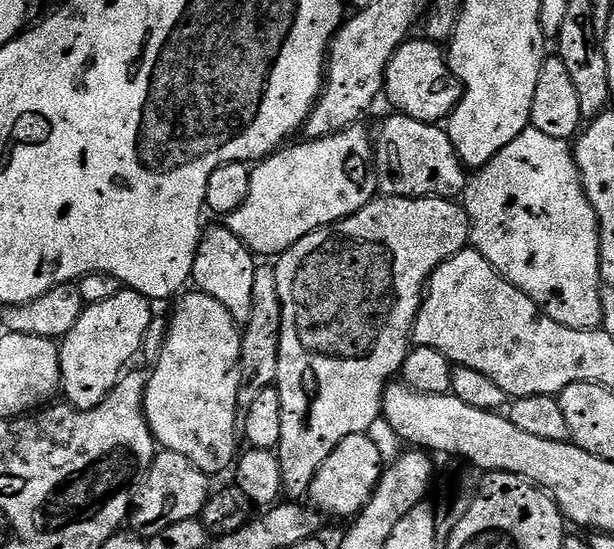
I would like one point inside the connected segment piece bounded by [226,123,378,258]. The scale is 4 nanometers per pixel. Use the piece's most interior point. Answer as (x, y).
(297, 190)

